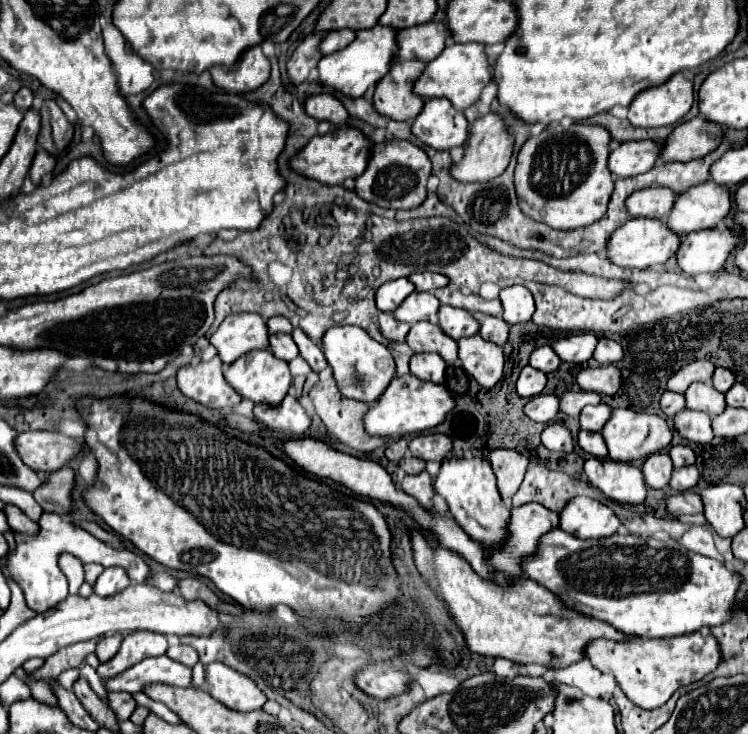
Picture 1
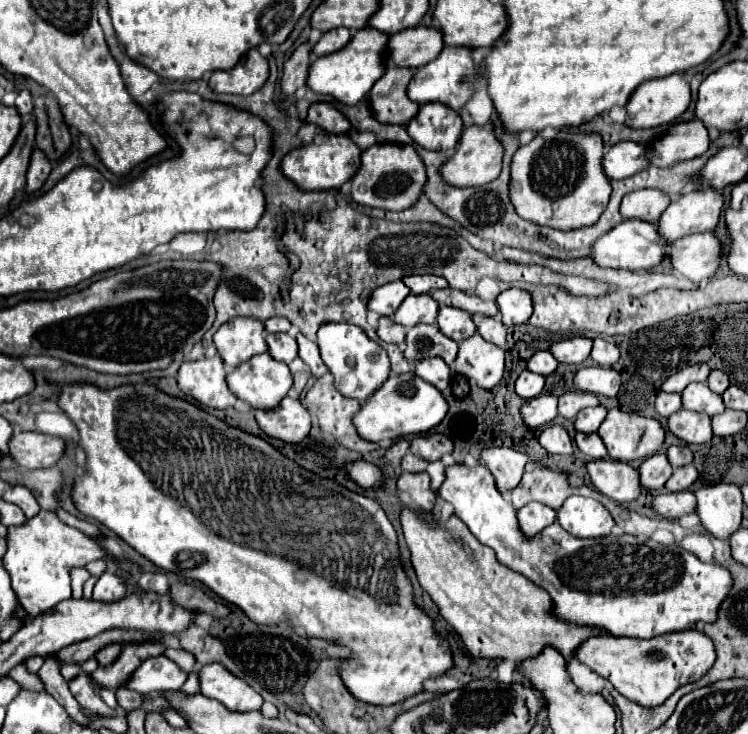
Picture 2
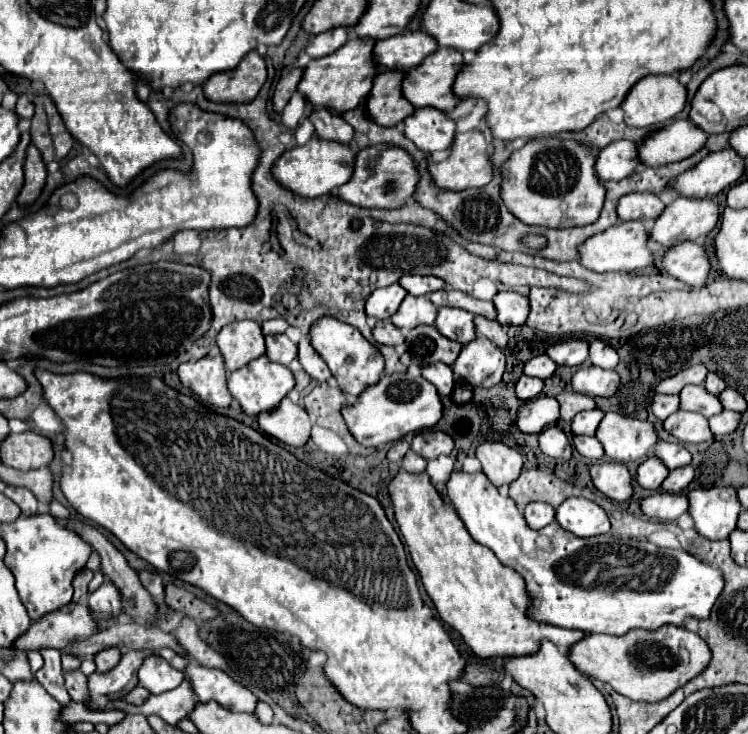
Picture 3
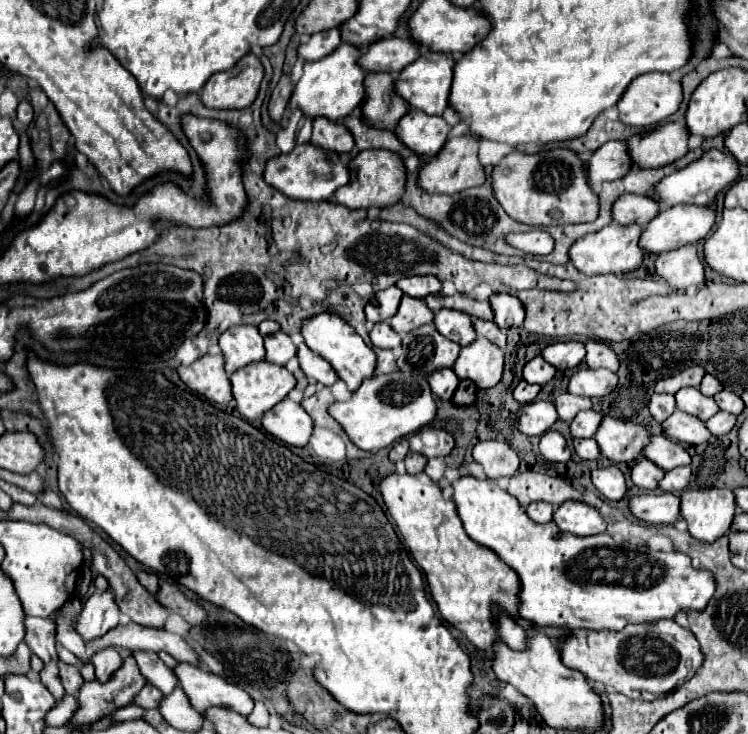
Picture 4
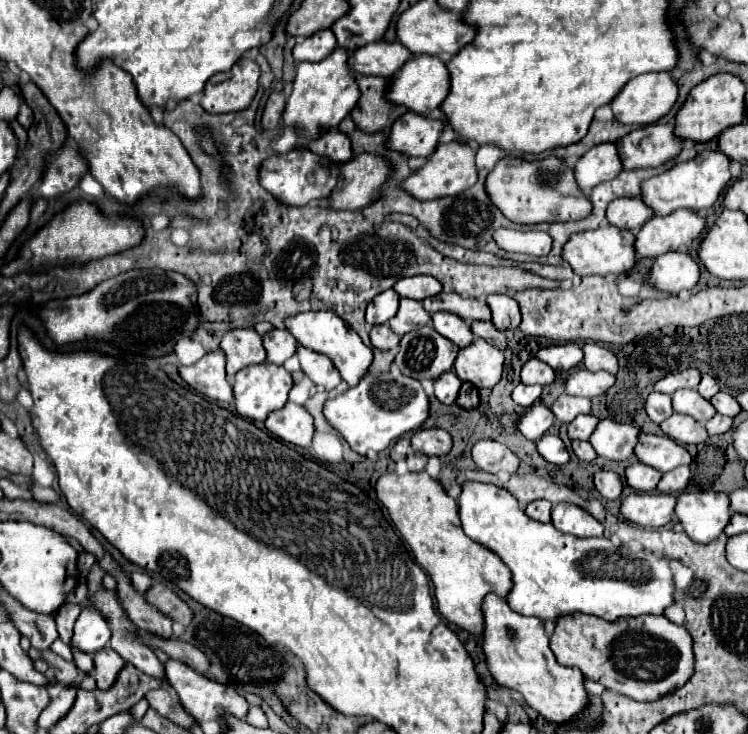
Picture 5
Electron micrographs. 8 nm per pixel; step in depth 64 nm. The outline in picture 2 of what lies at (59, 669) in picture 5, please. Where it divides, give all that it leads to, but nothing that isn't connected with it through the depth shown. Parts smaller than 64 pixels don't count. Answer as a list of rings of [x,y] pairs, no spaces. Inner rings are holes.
[[[78,674],[72,682],[70,682],[70,692],[74,694],[74,698],[80,702],[82,708],[90,710],[92,714],[98,714],[100,718],[114,718],[116,710],[108,708],[102,698],[94,692],[90,678],[86,674]]]

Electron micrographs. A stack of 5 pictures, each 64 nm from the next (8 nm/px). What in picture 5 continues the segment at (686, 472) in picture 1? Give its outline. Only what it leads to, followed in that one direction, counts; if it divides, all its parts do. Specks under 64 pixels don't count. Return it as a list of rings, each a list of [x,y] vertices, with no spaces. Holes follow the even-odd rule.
[[[678,466],[676,470],[670,470],[666,474],[662,474],[662,480],[658,482],[658,492],[666,492],[666,494],[678,494],[674,490],[684,490],[690,482],[690,468],[688,466]]]

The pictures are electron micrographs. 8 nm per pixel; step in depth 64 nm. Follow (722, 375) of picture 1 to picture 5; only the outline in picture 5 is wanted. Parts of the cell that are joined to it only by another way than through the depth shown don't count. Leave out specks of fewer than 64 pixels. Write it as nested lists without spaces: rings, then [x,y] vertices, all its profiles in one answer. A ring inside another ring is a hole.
[[[704,374],[702,376],[702,382],[698,384],[698,392],[702,394],[702,398],[710,400],[716,392],[720,392],[720,388],[718,388],[718,382],[710,374]]]

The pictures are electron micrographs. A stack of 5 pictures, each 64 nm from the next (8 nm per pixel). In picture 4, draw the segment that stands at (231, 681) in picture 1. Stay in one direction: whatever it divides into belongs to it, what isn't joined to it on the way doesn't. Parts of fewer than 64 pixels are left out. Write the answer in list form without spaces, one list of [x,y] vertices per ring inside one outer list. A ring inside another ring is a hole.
[[[182,662],[174,668],[180,686],[188,694],[192,706],[204,712],[210,706],[224,706],[242,716],[248,716],[254,708],[254,700],[242,688],[226,682],[226,678],[202,670],[200,666]]]

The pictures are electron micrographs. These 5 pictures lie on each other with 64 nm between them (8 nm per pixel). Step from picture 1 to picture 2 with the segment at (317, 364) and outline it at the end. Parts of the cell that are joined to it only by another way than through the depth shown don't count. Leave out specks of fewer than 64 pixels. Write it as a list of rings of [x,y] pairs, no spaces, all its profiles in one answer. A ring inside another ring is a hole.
[[[298,334],[298,336],[296,336],[296,342],[298,342],[298,348],[300,348],[300,354],[298,354],[298,356],[310,366],[312,374],[314,374],[316,378],[320,378],[328,368],[326,368],[326,364],[322,362],[322,356],[320,356],[318,346],[316,346],[314,342],[310,342],[304,334]]]

